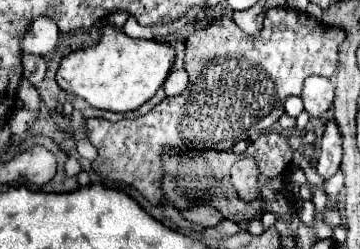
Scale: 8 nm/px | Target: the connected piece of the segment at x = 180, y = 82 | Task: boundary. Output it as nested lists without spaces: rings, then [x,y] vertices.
[[[173,68],[169,72],[169,76],[165,78],[165,84],[163,84],[163,90],[167,96],[175,96],[175,94],[181,94],[181,90],[185,90],[189,78],[187,78],[187,72],[183,68]]]

